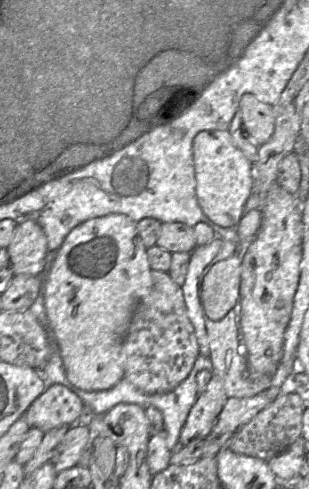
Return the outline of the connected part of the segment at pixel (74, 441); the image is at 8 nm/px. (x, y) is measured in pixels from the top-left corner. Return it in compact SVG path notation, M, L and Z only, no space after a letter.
M79 424L69 427L51 460L57 473L78 465L88 437L88 427Z

